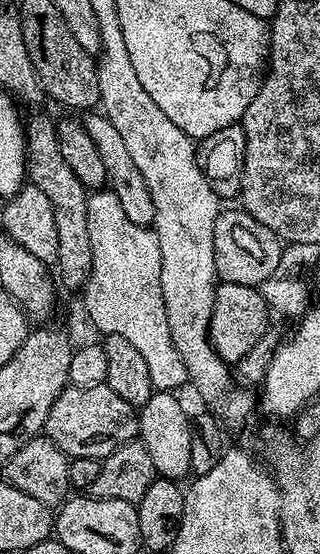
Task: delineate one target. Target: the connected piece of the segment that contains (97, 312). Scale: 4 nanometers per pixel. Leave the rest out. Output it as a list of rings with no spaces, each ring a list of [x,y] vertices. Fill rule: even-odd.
[[[95,190],[88,195],[89,243],[93,246],[93,270],[82,289],[83,308],[91,324],[104,337],[120,336],[141,353],[145,367],[149,369],[152,389],[161,392],[175,392],[188,383],[185,362],[173,346],[173,334],[169,334],[169,318],[165,314],[165,298],[161,298],[161,246],[150,227],[142,228],[131,222],[121,206],[121,198],[110,190]]]

